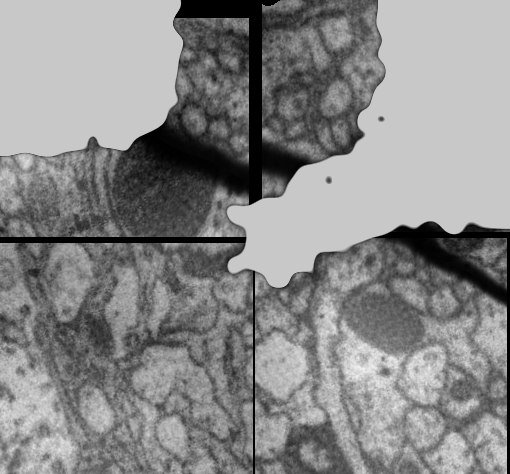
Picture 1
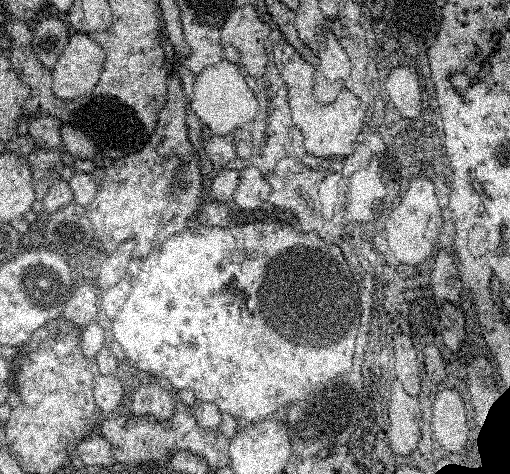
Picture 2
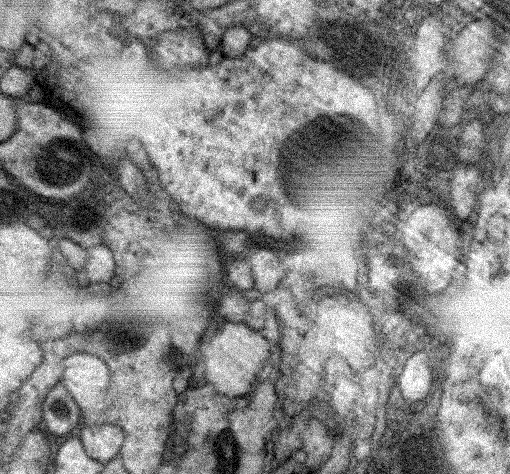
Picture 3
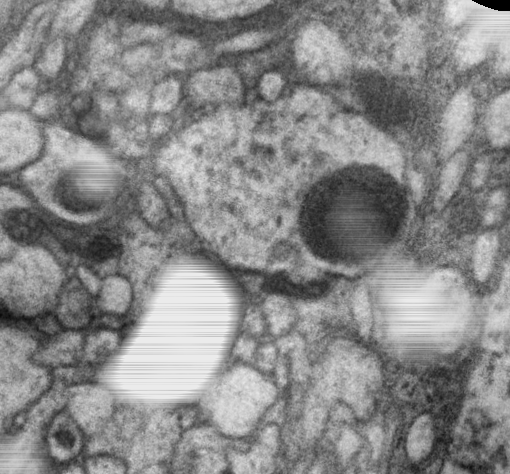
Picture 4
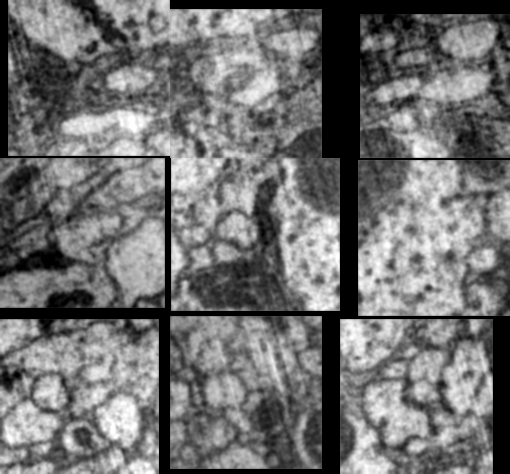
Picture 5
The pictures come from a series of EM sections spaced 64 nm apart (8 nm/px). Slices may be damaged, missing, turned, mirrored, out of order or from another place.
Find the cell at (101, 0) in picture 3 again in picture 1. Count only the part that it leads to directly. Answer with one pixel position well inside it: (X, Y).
(339, 35)

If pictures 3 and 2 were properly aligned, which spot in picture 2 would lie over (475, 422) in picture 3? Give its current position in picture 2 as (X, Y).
(464, 47)

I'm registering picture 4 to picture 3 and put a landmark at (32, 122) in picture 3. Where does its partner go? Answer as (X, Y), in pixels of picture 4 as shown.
(63, 147)

